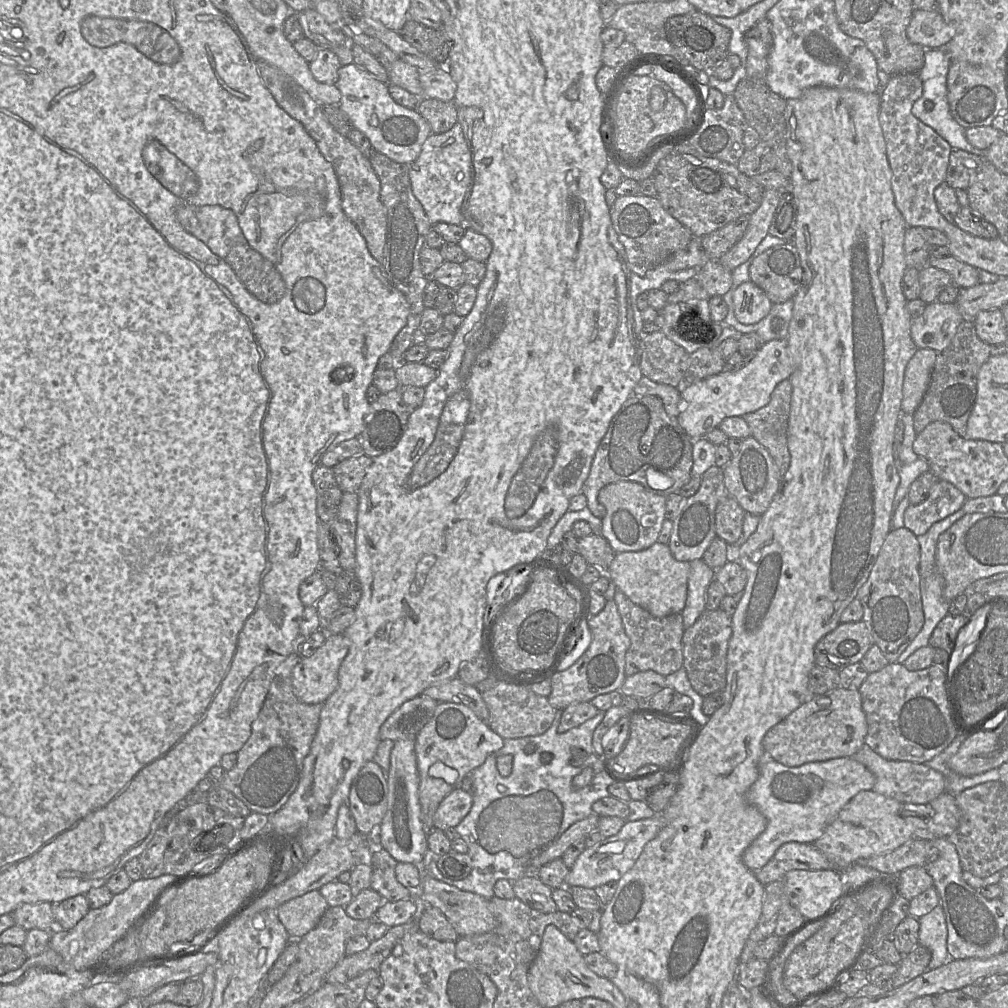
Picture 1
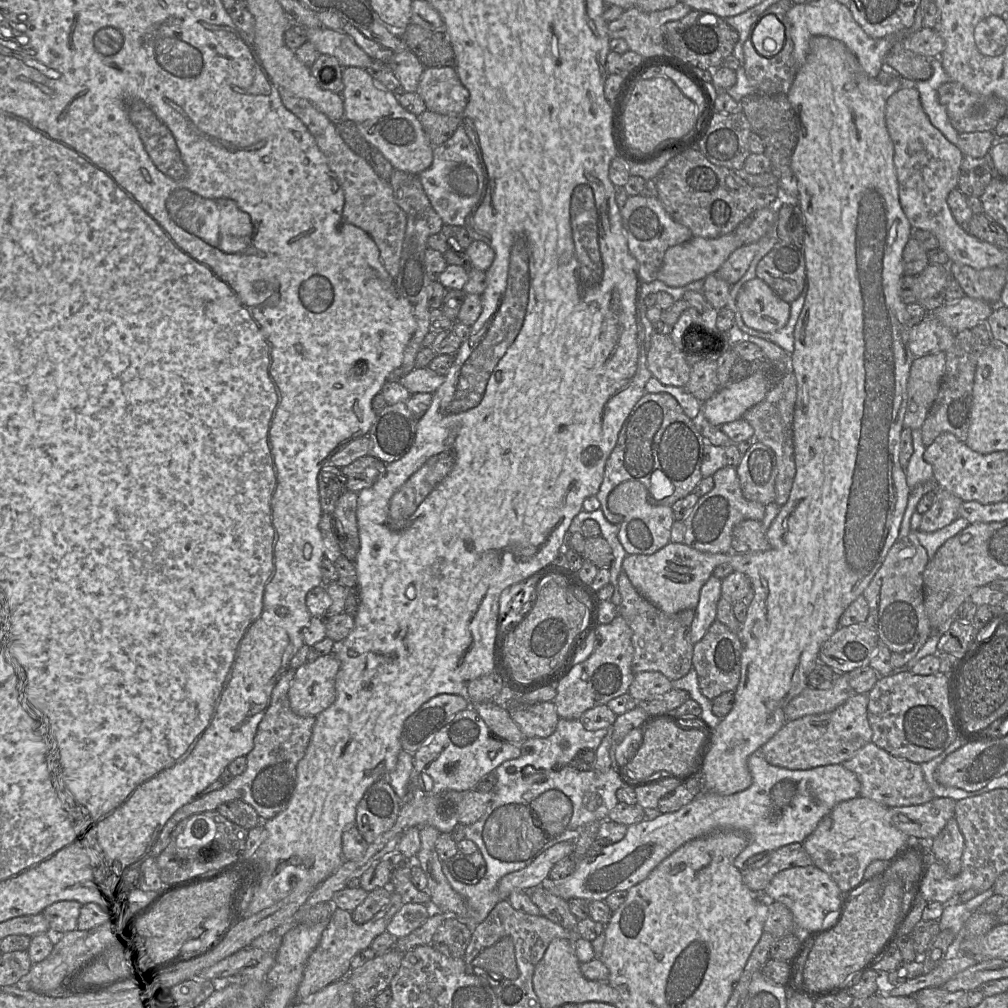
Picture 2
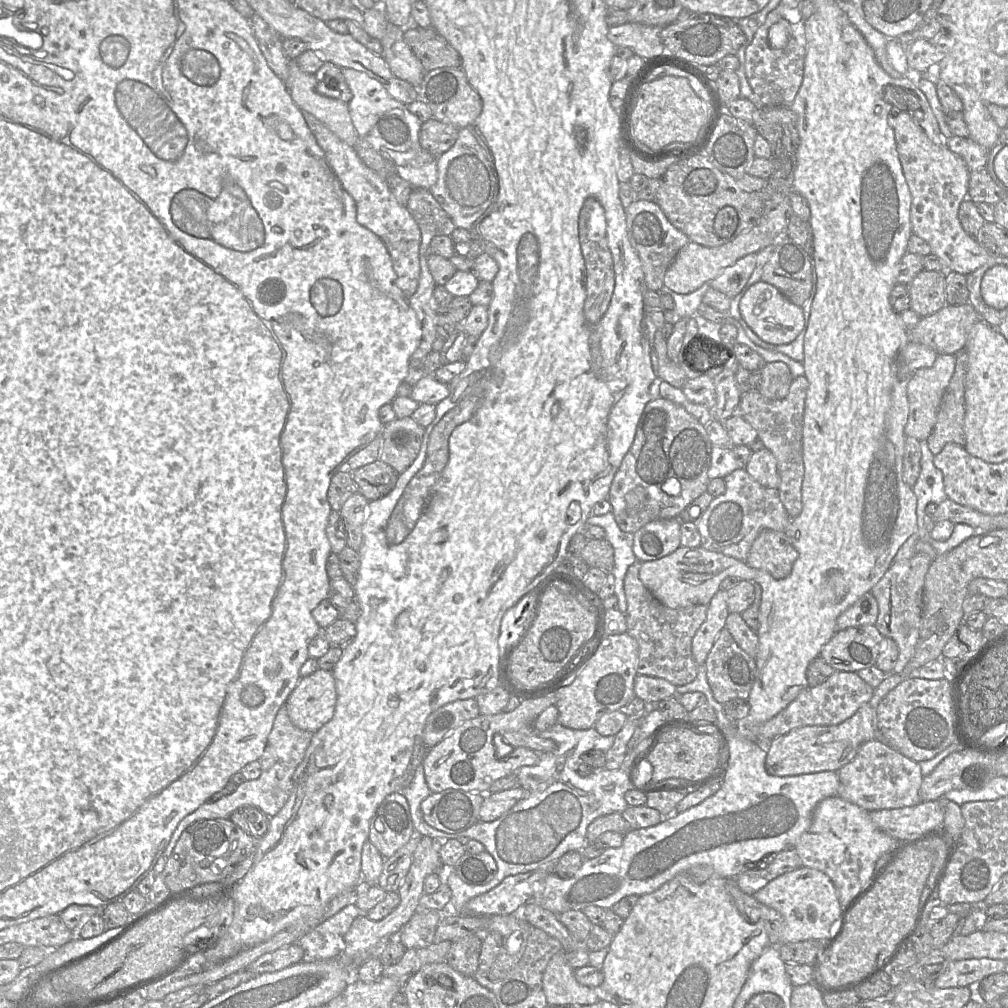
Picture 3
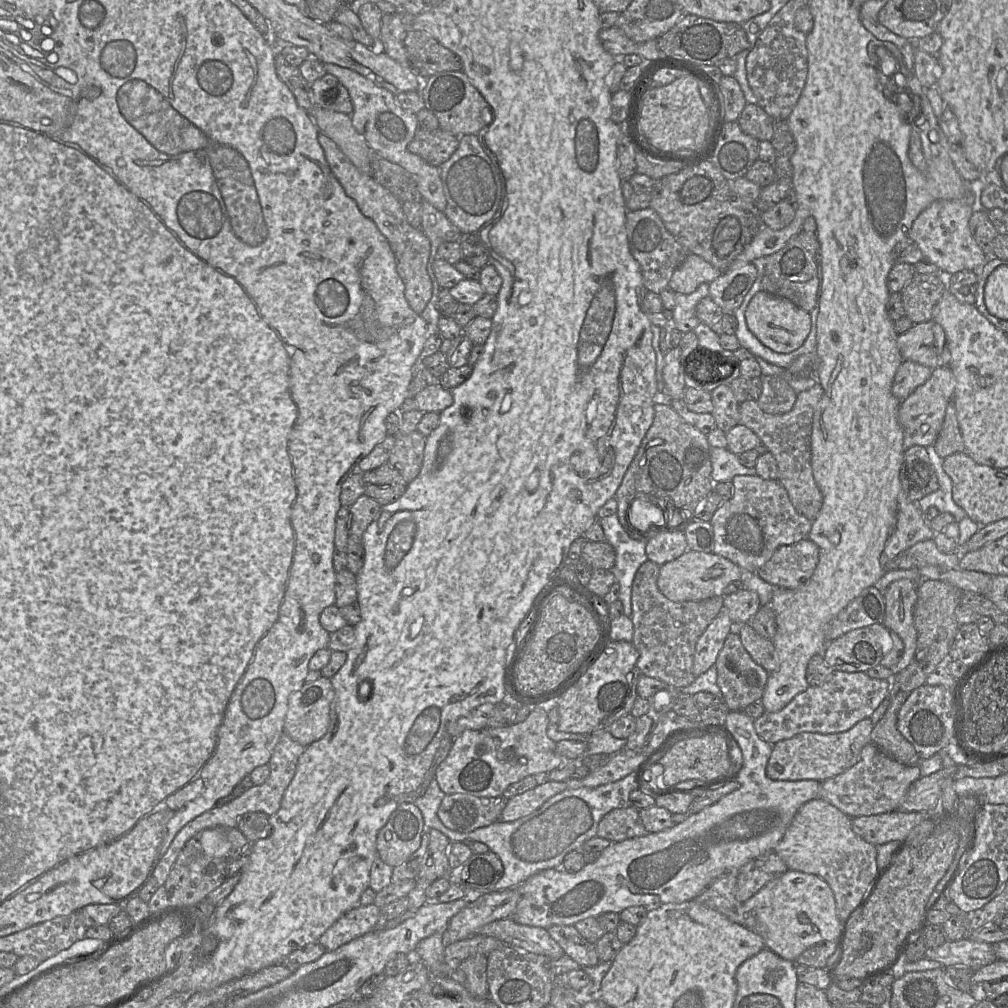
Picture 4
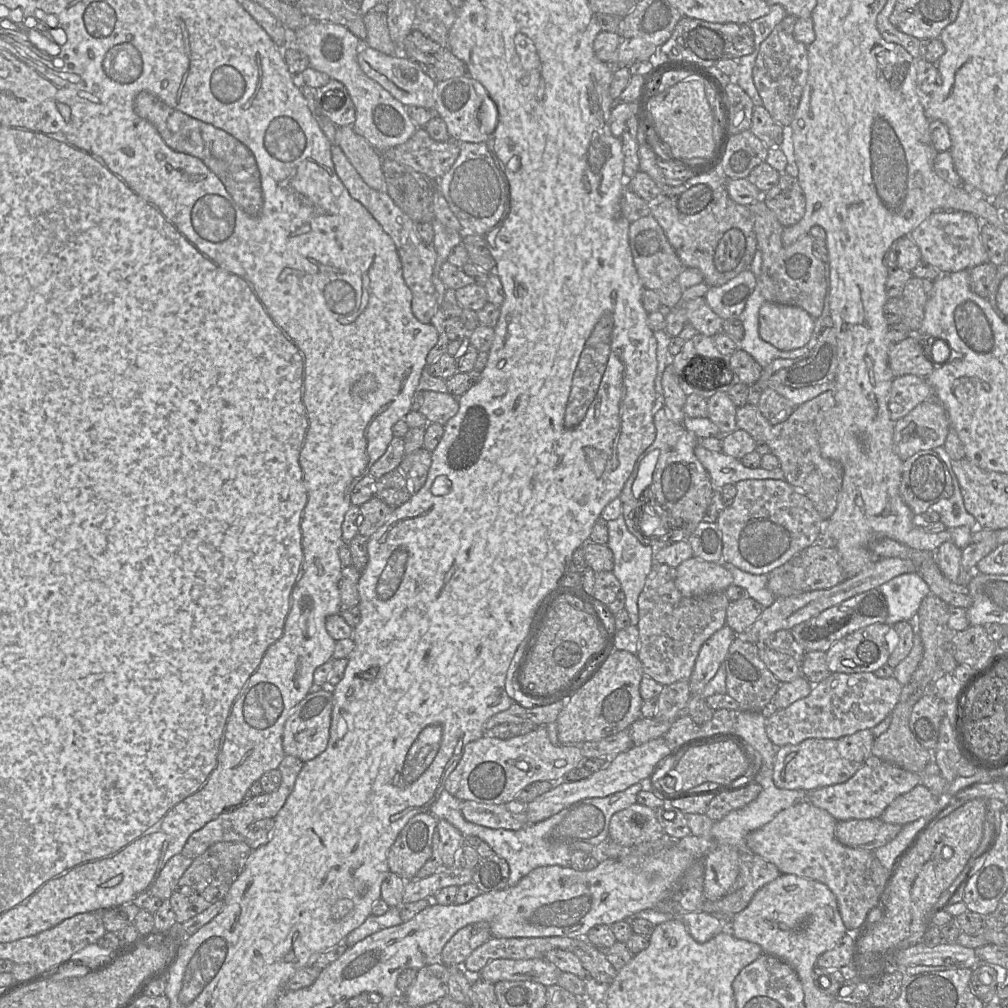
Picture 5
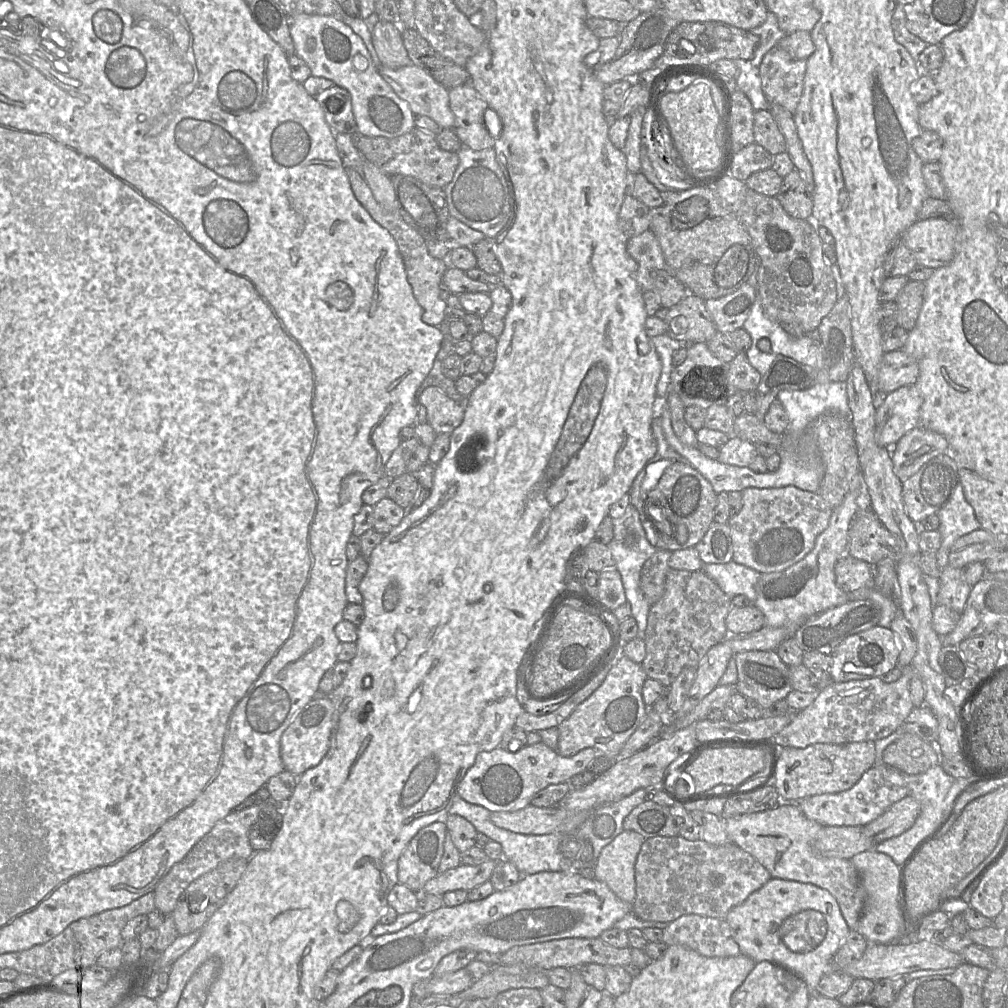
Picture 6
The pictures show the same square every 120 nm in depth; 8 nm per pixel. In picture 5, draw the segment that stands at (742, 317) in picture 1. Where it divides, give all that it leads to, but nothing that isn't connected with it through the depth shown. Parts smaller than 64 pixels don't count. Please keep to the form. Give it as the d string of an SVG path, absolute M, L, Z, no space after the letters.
M765 301L759 310L759 335L780 351L805 346L815 319L804 309Z

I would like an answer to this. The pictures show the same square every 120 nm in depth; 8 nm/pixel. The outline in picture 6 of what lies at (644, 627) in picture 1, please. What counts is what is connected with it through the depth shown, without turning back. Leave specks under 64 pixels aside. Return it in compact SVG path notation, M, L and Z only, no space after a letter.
M670 569L666 576L665 591L659 601L650 606L647 628L642 635L646 656L641 664L648 678L669 687L686 667L697 667L711 647L727 637L726 617L732 607L731 599L704 571Z

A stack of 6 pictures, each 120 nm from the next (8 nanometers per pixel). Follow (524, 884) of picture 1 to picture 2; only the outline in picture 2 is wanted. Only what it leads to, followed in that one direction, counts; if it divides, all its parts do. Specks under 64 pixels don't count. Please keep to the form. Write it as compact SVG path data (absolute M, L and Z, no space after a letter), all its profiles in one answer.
M541 884L525 892L544 917L568 930L577 930L578 919L570 911L567 900L549 893Z

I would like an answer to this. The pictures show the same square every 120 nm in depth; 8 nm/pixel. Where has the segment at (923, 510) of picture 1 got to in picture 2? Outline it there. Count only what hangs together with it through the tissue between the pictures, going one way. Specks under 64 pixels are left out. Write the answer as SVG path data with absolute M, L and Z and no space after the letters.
M938 487L933 490L935 499L931 508L922 514L918 530L935 532L951 524L960 517L959 509L963 500L953 493Z

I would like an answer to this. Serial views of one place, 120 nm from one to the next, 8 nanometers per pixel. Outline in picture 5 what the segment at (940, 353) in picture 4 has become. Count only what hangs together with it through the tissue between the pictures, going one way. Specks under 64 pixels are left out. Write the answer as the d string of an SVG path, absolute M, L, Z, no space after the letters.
M911 333L906 339L891 344L888 352L889 366L894 377L916 375L926 378L936 368L924 353L922 341L931 340L929 336Z

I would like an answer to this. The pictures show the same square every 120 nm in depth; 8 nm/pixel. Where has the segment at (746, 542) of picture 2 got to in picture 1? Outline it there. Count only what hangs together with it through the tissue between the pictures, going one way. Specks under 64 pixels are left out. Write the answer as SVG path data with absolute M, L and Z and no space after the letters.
M732 496L721 499L715 516L717 536L727 544L736 543L742 536L745 513Z

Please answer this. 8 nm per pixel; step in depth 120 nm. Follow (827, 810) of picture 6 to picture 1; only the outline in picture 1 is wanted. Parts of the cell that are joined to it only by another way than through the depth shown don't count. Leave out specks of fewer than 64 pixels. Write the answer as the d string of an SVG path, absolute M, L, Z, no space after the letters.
M863 745L851 756L875 776L873 791L899 801L901 804L925 804L946 792L946 779L940 772L925 764L887 760Z

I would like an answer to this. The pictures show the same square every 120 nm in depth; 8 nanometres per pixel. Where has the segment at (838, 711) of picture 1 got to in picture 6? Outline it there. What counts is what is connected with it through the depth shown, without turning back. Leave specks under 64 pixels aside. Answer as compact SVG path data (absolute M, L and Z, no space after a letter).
M872 740L846 744L816 743L805 748L781 747L773 785L780 798L791 803L809 796L850 789L874 765L876 758Z

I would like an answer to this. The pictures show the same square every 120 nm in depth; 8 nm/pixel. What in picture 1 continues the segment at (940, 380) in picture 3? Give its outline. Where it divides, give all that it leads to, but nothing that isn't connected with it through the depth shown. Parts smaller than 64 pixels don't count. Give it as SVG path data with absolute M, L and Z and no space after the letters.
M917 349L904 371L901 409L913 415L928 389L931 373L938 352L933 349Z

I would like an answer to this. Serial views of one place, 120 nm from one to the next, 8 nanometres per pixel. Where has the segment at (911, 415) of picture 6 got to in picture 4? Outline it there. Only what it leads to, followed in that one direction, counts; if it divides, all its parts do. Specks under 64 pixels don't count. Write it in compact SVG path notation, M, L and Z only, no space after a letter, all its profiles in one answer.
M903 360L894 377L892 394L898 401L904 401L930 378L931 373L932 369L927 366Z

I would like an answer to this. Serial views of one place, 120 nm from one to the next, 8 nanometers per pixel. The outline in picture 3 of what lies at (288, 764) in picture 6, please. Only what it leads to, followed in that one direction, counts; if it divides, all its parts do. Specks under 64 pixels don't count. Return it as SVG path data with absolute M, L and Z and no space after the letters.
M322 669L300 678L285 704L292 723L311 733L318 731L333 718L335 705L333 673Z

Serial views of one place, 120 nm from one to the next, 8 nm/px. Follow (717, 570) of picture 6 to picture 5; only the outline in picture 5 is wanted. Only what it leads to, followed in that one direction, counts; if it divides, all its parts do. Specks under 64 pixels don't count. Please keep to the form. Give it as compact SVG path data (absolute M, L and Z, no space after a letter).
M722 562L720 564L732 574L732 585L744 588L749 597L760 603L763 608L769 607L775 601L776 597L767 586L768 575L751 574L740 570L728 562Z

